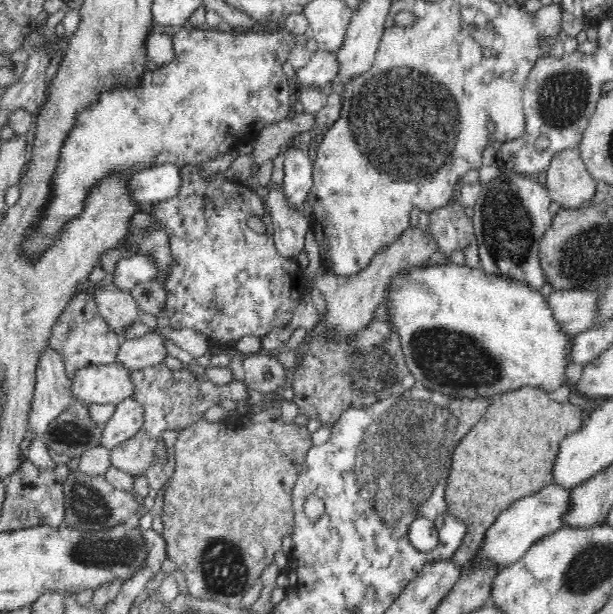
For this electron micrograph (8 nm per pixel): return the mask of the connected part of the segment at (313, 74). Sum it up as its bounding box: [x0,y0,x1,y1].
[295,49,339,89]

